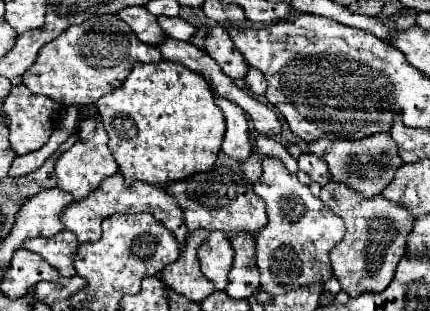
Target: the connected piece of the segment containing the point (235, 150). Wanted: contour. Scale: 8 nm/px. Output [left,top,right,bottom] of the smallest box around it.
[216,96,252,162]

